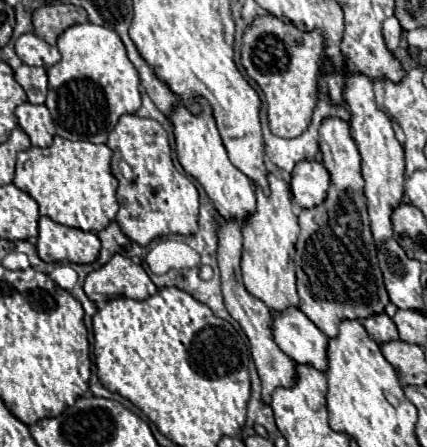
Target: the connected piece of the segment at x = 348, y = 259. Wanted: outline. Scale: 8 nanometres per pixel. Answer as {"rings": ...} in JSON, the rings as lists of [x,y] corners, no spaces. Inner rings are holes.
{"rings":[[[330,117],[322,121],[320,127],[320,151],[322,163],[330,173],[330,189],[324,203],[312,209],[302,209],[298,215],[300,237],[296,243],[296,253],[302,259],[302,269],[306,277],[298,277],[298,309],[306,313],[306,317],[328,337],[338,335],[338,323],[342,319],[362,319],[372,313],[382,313],[388,305],[388,293],[384,289],[382,271],[376,259],[376,243],[370,233],[370,221],[366,213],[366,197],[364,197],[364,179],[360,173],[360,153],[350,135],[350,125],[342,119]]]}

